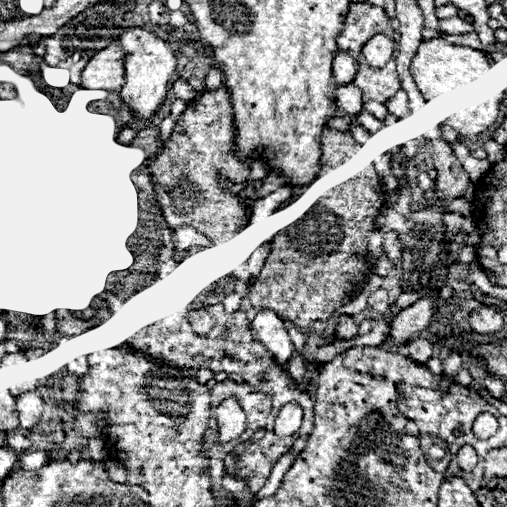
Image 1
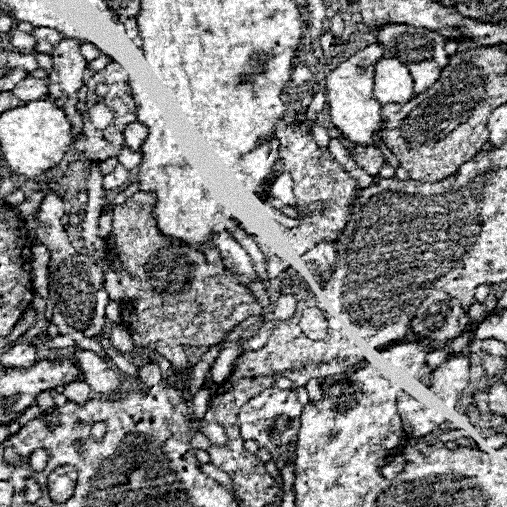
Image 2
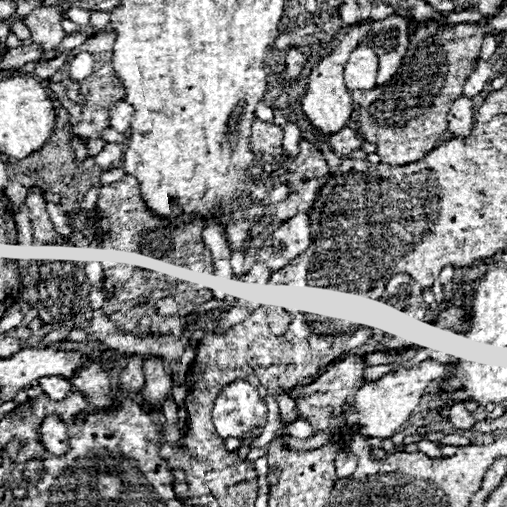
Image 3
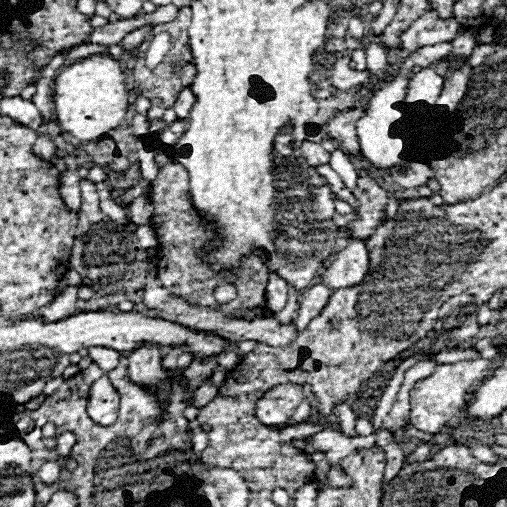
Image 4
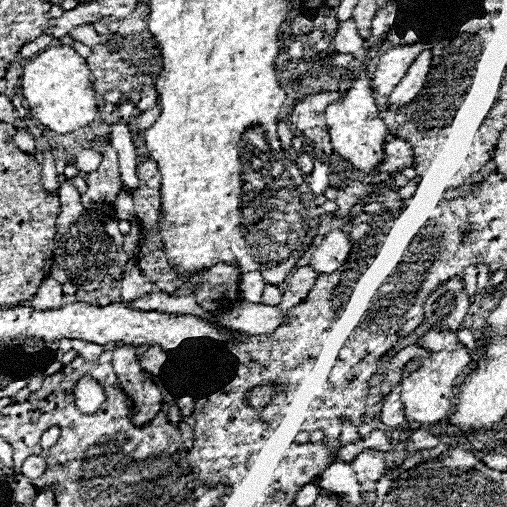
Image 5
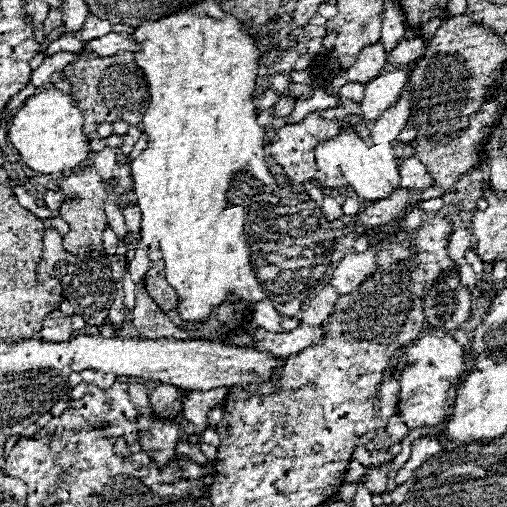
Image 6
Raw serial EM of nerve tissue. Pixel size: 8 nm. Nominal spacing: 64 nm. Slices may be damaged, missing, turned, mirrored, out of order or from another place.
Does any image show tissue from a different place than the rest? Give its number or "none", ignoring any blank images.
none

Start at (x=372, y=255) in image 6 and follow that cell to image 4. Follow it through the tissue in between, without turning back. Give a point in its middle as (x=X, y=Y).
(x=349, y=269)

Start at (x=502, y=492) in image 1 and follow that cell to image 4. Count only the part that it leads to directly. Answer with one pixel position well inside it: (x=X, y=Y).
(x=7, y=462)

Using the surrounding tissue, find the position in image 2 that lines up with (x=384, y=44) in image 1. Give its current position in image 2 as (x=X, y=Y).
(x=95, y=108)

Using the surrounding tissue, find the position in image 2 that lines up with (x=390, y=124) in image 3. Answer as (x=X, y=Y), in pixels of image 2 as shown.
(x=426, y=142)

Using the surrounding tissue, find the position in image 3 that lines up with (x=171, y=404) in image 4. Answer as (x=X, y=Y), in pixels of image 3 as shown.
(x=137, y=443)

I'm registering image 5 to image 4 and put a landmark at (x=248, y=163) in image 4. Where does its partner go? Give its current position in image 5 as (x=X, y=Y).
(x=218, y=154)

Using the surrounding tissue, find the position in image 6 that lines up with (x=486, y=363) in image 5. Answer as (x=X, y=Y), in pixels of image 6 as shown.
(x=485, y=368)

